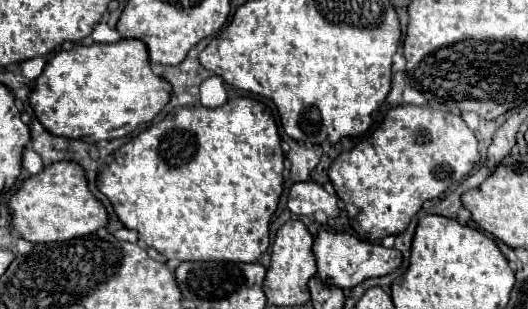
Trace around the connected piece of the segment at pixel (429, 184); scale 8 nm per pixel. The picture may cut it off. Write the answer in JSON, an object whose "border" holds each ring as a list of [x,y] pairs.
{"border":[[[401,104],[385,114],[383,124],[359,148],[333,160],[329,178],[337,188],[337,196],[345,202],[359,238],[383,240],[389,234],[405,232],[423,202],[441,196],[469,176],[481,160],[477,144],[475,132],[459,114],[435,108],[435,104]]]}

